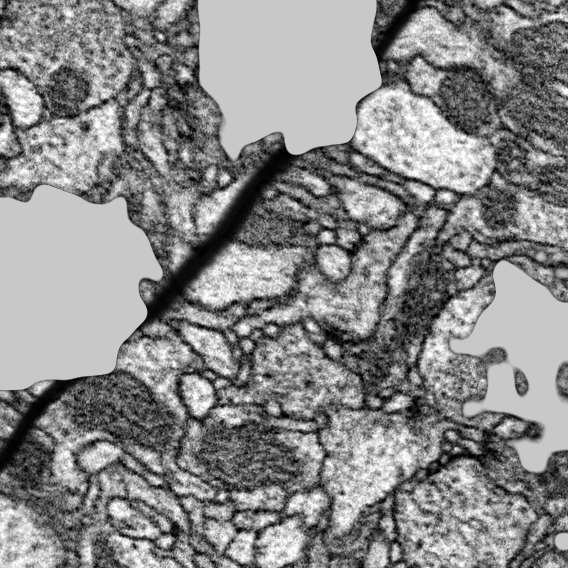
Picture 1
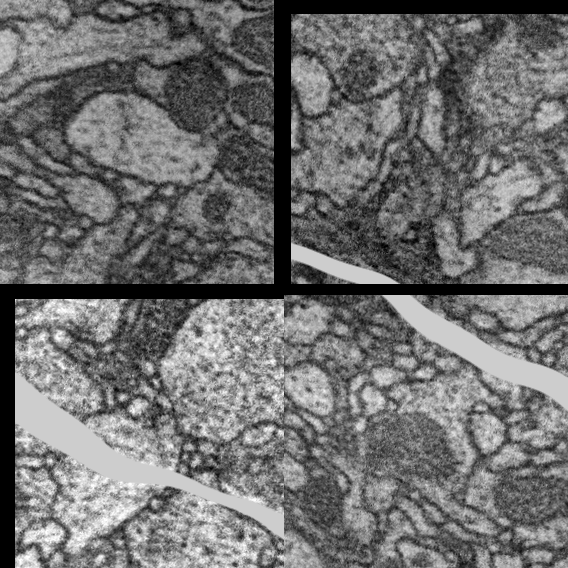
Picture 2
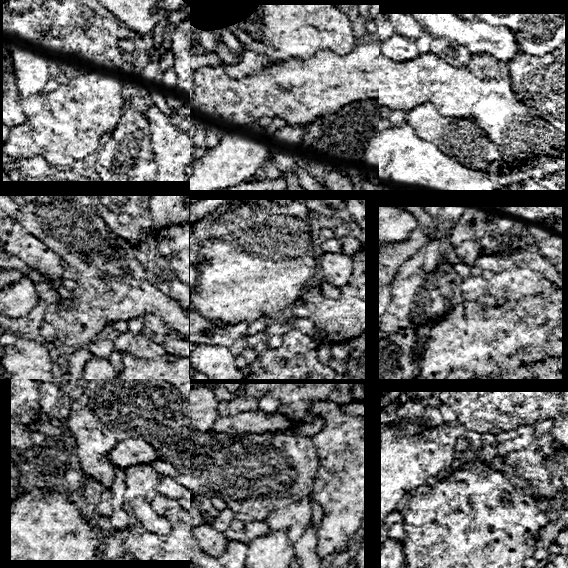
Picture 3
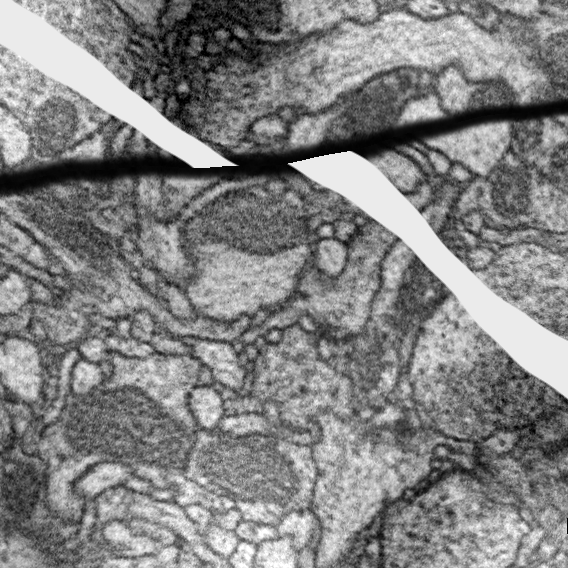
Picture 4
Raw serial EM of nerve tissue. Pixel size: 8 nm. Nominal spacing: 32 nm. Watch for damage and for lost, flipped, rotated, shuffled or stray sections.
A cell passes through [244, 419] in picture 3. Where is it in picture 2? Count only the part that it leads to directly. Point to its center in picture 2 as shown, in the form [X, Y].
[510, 456]

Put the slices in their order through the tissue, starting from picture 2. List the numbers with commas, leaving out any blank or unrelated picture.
2, 1, 4, 3

